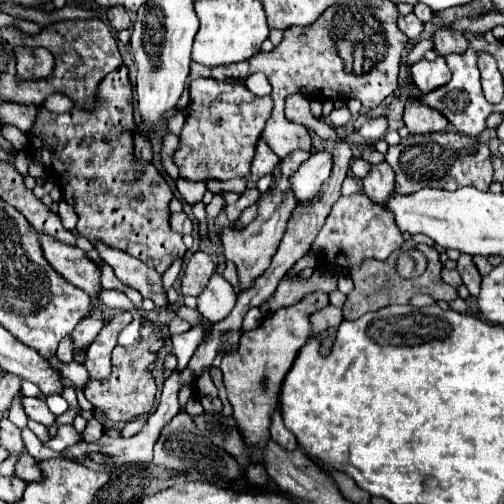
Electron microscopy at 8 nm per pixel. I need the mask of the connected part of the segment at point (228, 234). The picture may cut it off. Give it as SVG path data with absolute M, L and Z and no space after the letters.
M295 150L291 152L289 156L285 156L281 160L281 178L277 184L273 184L265 194L263 198L259 198L259 206L257 206L257 218L249 223L241 232L237 232L233 228L224 228L221 232L221 240L223 240L223 246L225 246L225 258L235 262L237 266L237 274L239 274L239 286L237 286L237 292L243 292L243 290L249 290L255 282L257 276L261 276L273 254L277 252L277 246L285 234L285 226L287 226L287 220L291 216L291 212L295 210L297 202L295 202L295 194L291 194L291 184L289 184L289 178L291 174L301 166L301 162L305 162L309 158L309 152L303 152L303 150Z

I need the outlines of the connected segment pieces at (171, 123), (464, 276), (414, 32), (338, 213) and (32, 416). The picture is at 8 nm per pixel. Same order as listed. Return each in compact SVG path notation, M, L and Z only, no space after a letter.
M180 111L178 114L176 114L173 117L170 117L166 120L166 126L169 130L169 132L179 136L181 132L181 128L183 127L185 123L185 116L183 115L182 111Z
M461 254L459 260L457 260L457 270L461 274L461 280L463 284L467 286L469 294L471 296L477 296L479 294L479 286L481 286L481 274L477 272L473 260L469 254Z
M407 14L407 16L399 16L399 22L397 22L397 26L399 26L399 30L407 36L407 38L417 38L419 34L421 34L421 30L423 30L423 22L421 20L417 20L417 16L415 14Z
M355 192L351 196L341 196L327 216L325 226L319 230L313 250L325 256L327 262L337 264L341 268L359 266L367 258L387 260L395 250L403 244L403 236L395 226L395 218L391 218L391 210L385 204L377 204L367 198L363 192Z
M23 398L23 406L25 406L25 414L29 420L35 420L43 426L53 426L55 424L55 416L49 412L47 404L39 398Z

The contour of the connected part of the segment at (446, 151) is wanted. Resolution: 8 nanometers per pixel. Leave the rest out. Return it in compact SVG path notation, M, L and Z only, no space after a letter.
M459 132L409 134L407 138L401 138L397 146L389 146L389 150L385 152L385 162L395 172L395 194L413 194L415 190L423 188L453 192L461 186L489 190L489 184L493 180L493 164L487 144Z

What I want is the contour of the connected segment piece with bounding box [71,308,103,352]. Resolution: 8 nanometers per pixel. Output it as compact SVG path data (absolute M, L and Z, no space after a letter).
M95 308L95 312L93 312L89 318L81 320L81 322L77 324L77 328L73 330L73 334L71 334L71 340L73 340L73 348L75 348L75 352L79 352L79 350L87 350L87 348L91 346L91 342L95 340L95 336L99 334L101 328L103 328L101 310Z

